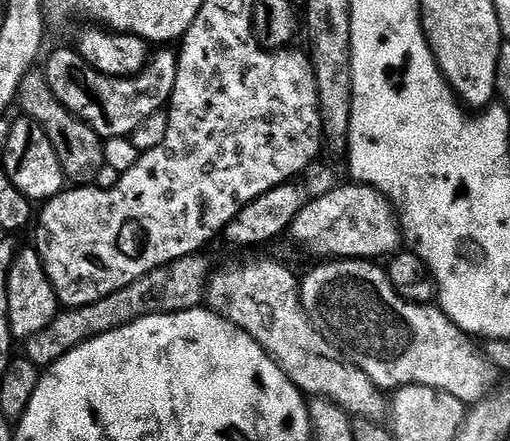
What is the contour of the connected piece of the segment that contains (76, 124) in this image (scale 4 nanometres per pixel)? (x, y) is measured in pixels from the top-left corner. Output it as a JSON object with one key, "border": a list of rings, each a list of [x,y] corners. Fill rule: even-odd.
{"border":[[[31,69],[23,77],[17,93],[17,106],[20,105],[20,111],[25,116],[34,119],[46,131],[62,166],[63,178],[66,181],[69,180],[68,183],[74,187],[91,186],[95,182],[93,180],[107,166],[103,138],[100,138],[93,128],[80,117],[74,116],[72,110],[62,104],[50,87],[47,72],[38,70]]]}

